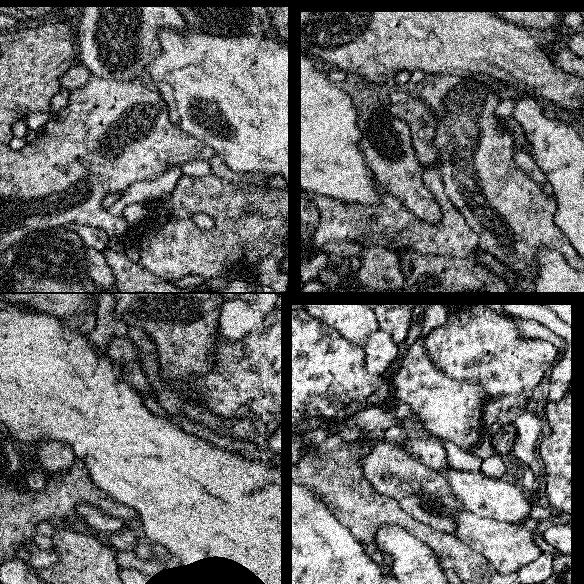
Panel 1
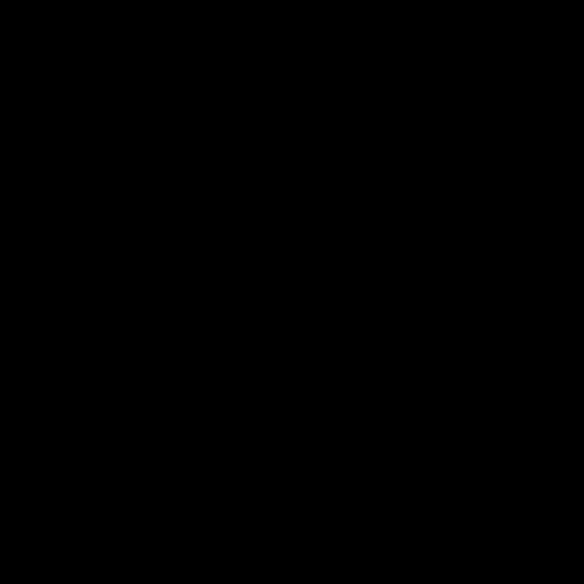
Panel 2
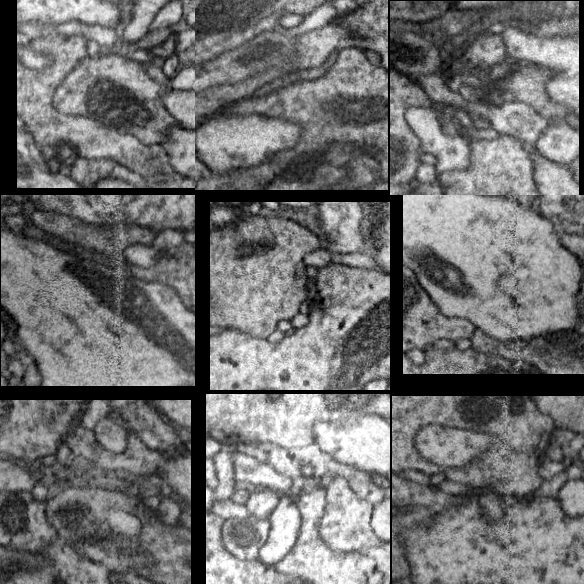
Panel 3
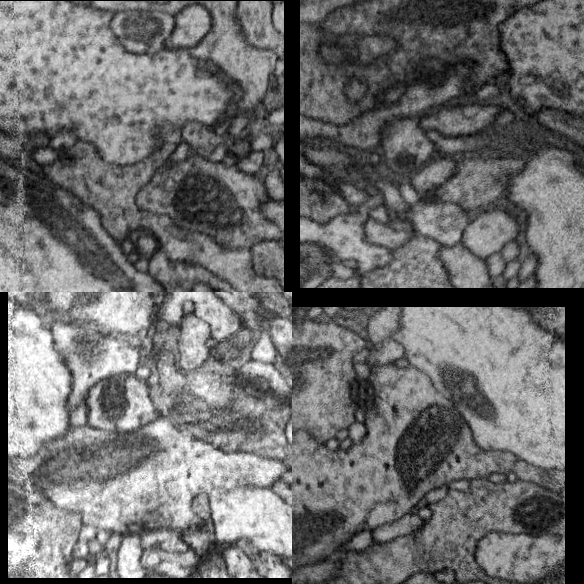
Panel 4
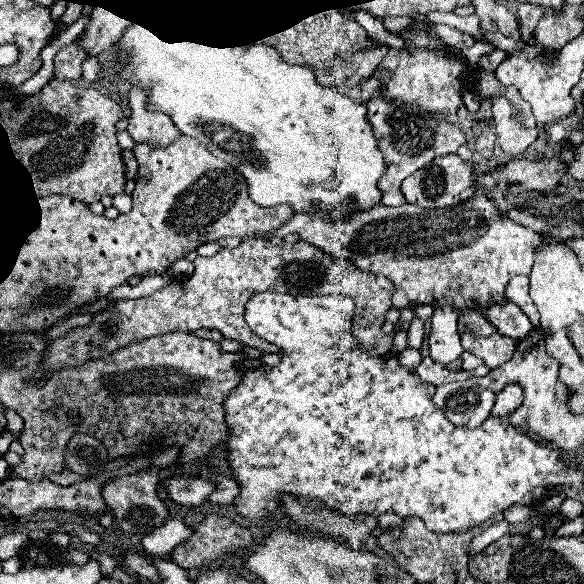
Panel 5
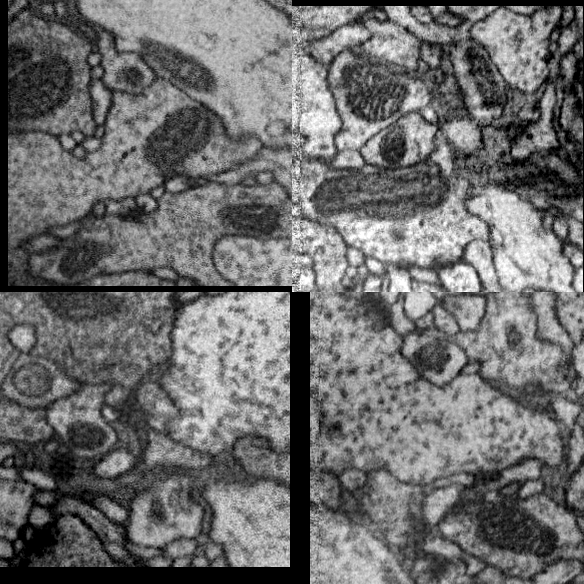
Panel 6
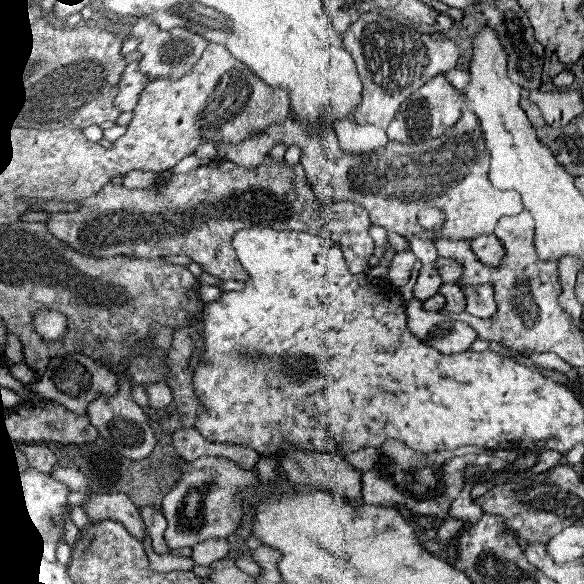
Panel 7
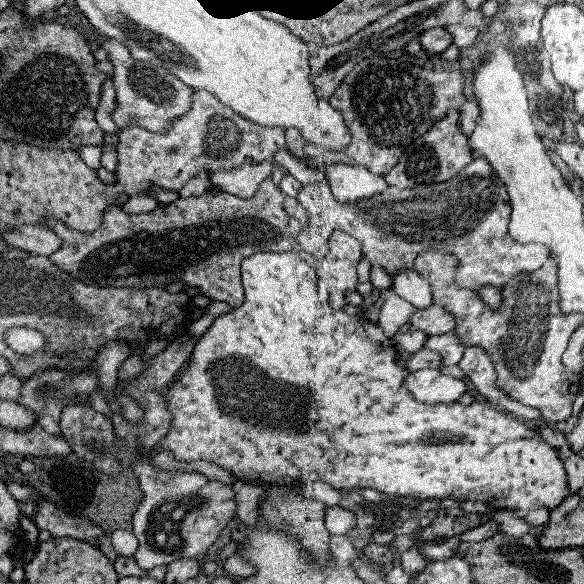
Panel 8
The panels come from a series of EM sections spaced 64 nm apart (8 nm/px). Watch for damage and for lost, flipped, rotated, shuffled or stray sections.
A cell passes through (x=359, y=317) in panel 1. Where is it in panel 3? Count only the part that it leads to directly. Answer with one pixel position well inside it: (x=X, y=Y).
(x=576, y=498)

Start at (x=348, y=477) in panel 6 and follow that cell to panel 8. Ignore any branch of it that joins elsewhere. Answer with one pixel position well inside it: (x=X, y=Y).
(x=315, y=492)

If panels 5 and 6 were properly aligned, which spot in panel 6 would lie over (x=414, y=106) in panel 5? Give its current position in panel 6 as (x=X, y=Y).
(x=379, y=67)

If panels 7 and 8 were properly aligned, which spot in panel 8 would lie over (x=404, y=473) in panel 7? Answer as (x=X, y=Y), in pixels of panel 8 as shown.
(x=371, y=510)

